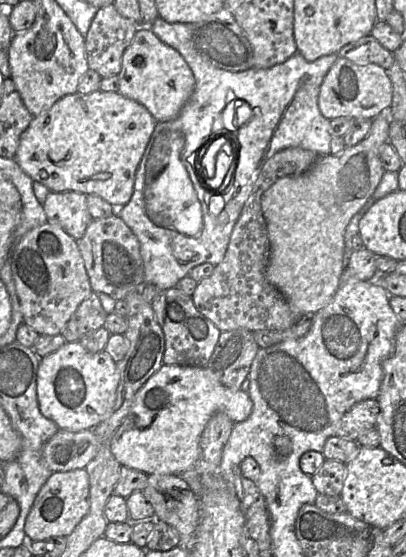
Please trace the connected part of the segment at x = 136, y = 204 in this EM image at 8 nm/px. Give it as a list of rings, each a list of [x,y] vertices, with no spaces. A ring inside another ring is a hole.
[[[158,17],[151,25],[141,25],[141,26],[149,27],[163,43],[177,50],[184,58],[190,69],[192,70],[195,78],[195,88],[193,90],[193,93],[191,94],[189,100],[182,108],[179,115],[175,119],[170,121],[157,122],[156,127],[151,135],[149,143],[146,147],[146,150],[142,156],[142,159],[136,171],[133,195],[130,201],[124,207],[119,207],[116,209],[116,214],[119,215],[124,220],[124,222],[130,227],[130,229],[133,231],[133,233],[136,235],[136,237],[139,240],[140,251],[144,261],[145,282],[148,284],[153,284],[157,286],[161,291],[163,291],[170,288],[174,288],[180,279],[184,278],[185,276],[188,276],[188,273],[192,268],[201,265],[203,263],[210,263],[216,266],[223,260],[228,248],[231,233],[236,224],[236,221],[238,220],[238,217],[240,216],[243,206],[246,203],[252,191],[254,183],[258,178],[263,165],[273,155],[275,155],[277,152],[281,150],[291,147],[300,147],[303,149],[311,150],[317,153],[318,155],[328,155],[331,153],[331,139],[332,139],[331,124],[330,124],[330,120],[325,118],[320,112],[319,93],[325,76],[327,75],[332,65],[338,60],[338,54],[326,55],[320,57],[319,59],[313,62],[309,62],[299,52],[297,52],[284,63],[273,66],[271,68],[266,68],[266,69],[252,68],[241,72],[230,72],[213,66],[209,62],[205,61],[193,49],[192,41],[191,41],[191,24],[168,23],[167,21],[163,20],[161,17]],[[234,99],[245,101],[250,105],[250,107],[253,110],[252,118],[242,127],[238,126],[238,119],[234,111],[234,105],[235,105]],[[228,140],[232,140],[232,141],[234,140],[235,142],[238,143],[234,154],[235,156],[238,153],[239,154],[236,160],[235,170],[230,176],[231,179],[228,181],[227,187],[220,189],[219,186],[214,186],[214,184],[210,184],[208,182],[209,180],[208,178],[200,179],[200,173],[204,173],[202,167],[202,157],[205,153],[204,147],[207,144],[208,147],[210,147],[212,145],[217,145],[218,142],[220,143],[221,141],[228,141]],[[220,214],[228,215],[228,220],[225,224],[218,223],[218,217]]]

